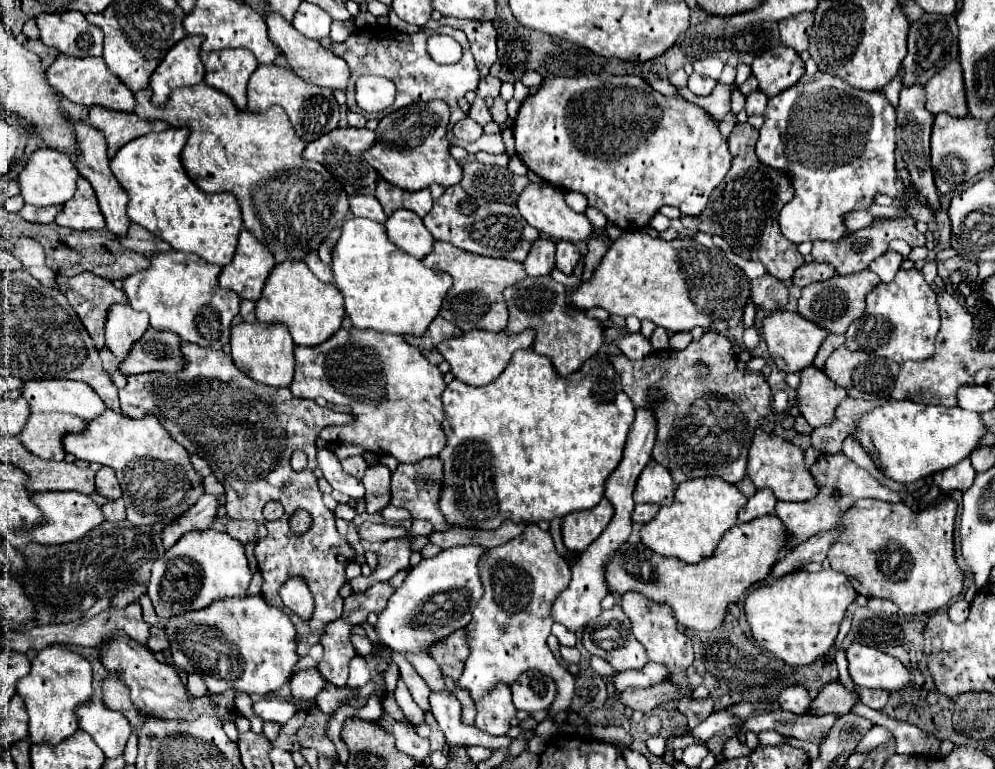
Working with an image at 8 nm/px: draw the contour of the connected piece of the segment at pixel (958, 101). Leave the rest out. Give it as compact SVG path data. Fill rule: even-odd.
M950 62L936 76L928 80L926 90L926 110L930 114L950 114L954 118L966 116L964 102L964 80L960 74L960 62Z

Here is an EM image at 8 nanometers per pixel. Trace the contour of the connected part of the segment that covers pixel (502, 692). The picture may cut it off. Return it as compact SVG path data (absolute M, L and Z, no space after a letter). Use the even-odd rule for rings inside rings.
M496 684L482 700L476 702L476 726L488 734L508 734L510 720L516 716L510 686Z

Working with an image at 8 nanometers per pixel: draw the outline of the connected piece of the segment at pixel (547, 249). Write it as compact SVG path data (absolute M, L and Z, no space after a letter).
M538 238L524 260L524 268L532 278L548 276L554 270L554 242L550 238Z

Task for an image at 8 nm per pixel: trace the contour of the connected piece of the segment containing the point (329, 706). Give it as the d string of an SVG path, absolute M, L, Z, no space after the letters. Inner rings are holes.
M326 684L318 696L316 696L316 706L324 712L324 714L332 714L338 706L342 706L342 702L352 696L354 690L348 690L348 688L338 688L338 686L332 686L332 684Z

